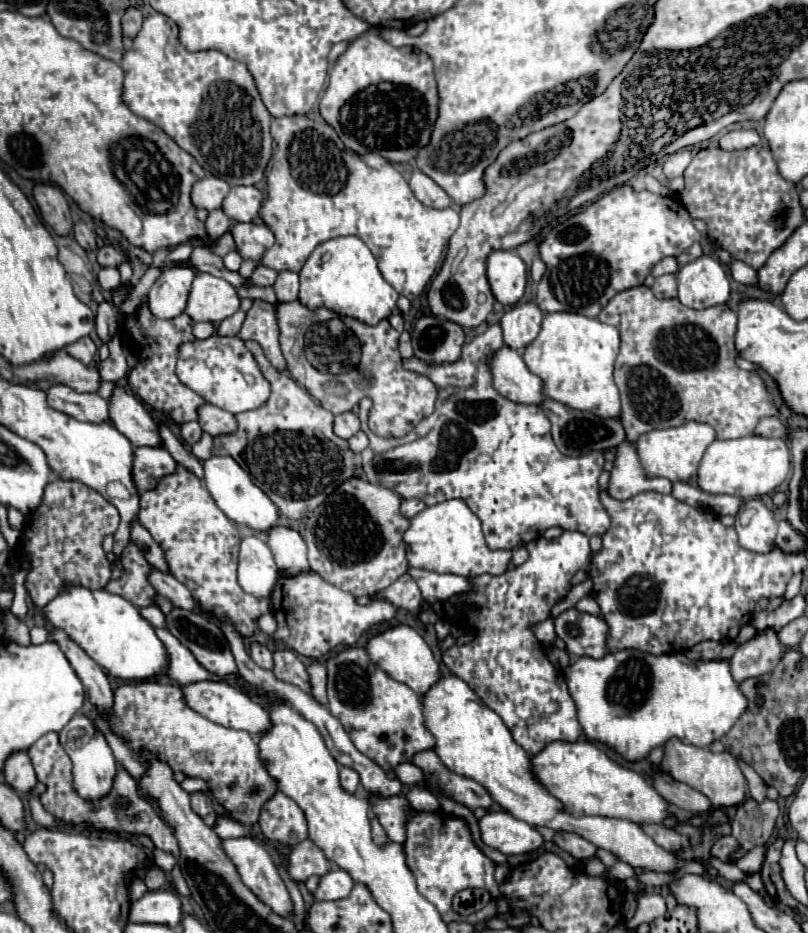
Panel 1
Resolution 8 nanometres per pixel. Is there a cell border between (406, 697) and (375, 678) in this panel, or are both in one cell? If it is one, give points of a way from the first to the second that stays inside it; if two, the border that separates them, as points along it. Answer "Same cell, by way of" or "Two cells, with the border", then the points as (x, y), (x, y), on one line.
Same cell, by way of (391, 683)

